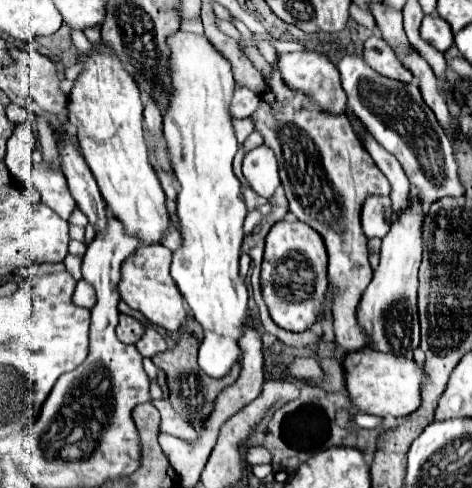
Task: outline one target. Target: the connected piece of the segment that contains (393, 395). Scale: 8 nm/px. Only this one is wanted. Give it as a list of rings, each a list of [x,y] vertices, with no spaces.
[[[372,348],[348,352],[344,358],[344,382],[348,390],[348,398],[352,406],[364,414],[372,416],[406,416],[418,410],[420,406],[420,384],[422,384],[422,368],[408,360],[406,356],[384,354]]]

